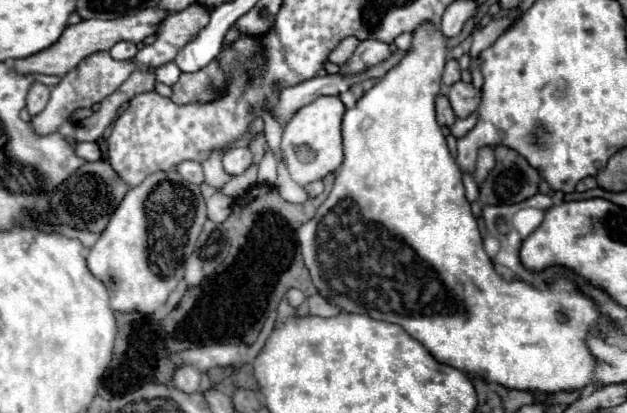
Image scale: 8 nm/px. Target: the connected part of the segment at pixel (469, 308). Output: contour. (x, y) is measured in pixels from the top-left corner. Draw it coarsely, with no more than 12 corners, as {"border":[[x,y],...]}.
{"border":[[422,22],[298,228],[320,296],[510,390],[596,378],[600,304],[496,272]]}

